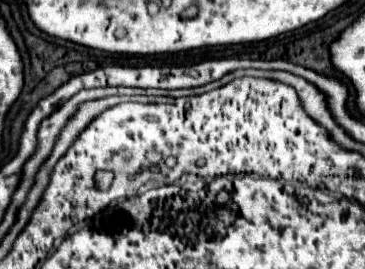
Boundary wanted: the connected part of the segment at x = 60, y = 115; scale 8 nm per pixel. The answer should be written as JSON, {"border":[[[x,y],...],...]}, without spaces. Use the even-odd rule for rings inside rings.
{"border":[[[92,88],[92,90],[80,90],[80,94],[76,94],[74,98],[70,98],[68,102],[64,102],[64,106],[56,108],[54,114],[50,118],[46,118],[42,122],[40,128],[40,142],[38,142],[38,150],[24,164],[22,170],[36,170],[36,166],[42,166],[46,162],[46,158],[52,154],[52,148],[56,144],[56,138],[60,136],[62,128],[68,124],[68,120],[78,112],[80,104],[90,102],[90,100],[98,100],[98,98],[106,98],[106,96],[116,96],[116,94],[124,94],[124,88]]]}

